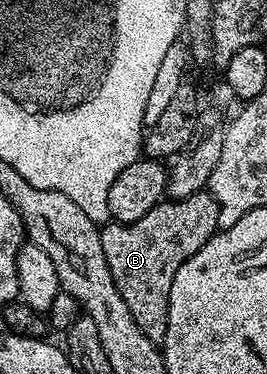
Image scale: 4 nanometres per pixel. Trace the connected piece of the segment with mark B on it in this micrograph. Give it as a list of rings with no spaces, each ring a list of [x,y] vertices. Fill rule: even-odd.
[[[207,189],[194,192],[185,198],[162,200],[142,220],[133,222],[109,221],[100,231],[102,240],[102,252],[106,252],[106,264],[110,268],[110,276],[114,276],[114,284],[118,292],[122,292],[122,300],[126,300],[126,308],[130,308],[130,316],[134,316],[138,328],[150,336],[154,343],[163,343],[166,336],[166,324],[168,323],[168,305],[170,304],[170,284],[174,284],[174,272],[198,248],[202,248],[220,230],[218,224],[218,200],[209,194]]]

